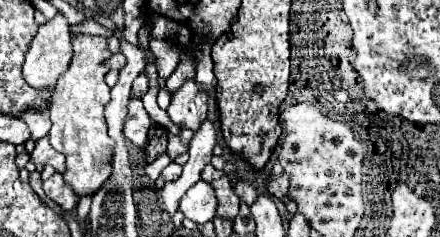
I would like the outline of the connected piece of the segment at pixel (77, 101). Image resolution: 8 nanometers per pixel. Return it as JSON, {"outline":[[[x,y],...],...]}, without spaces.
{"outline":[[[74,35],[72,47],[74,55],[70,67],[60,75],[50,99],[50,145],[66,155],[64,181],[78,197],[88,197],[94,195],[112,175],[112,139],[108,137],[104,119],[104,105],[110,101],[110,87],[104,81],[104,75],[108,73],[104,59],[112,53],[104,45],[102,37],[90,35]]]}

